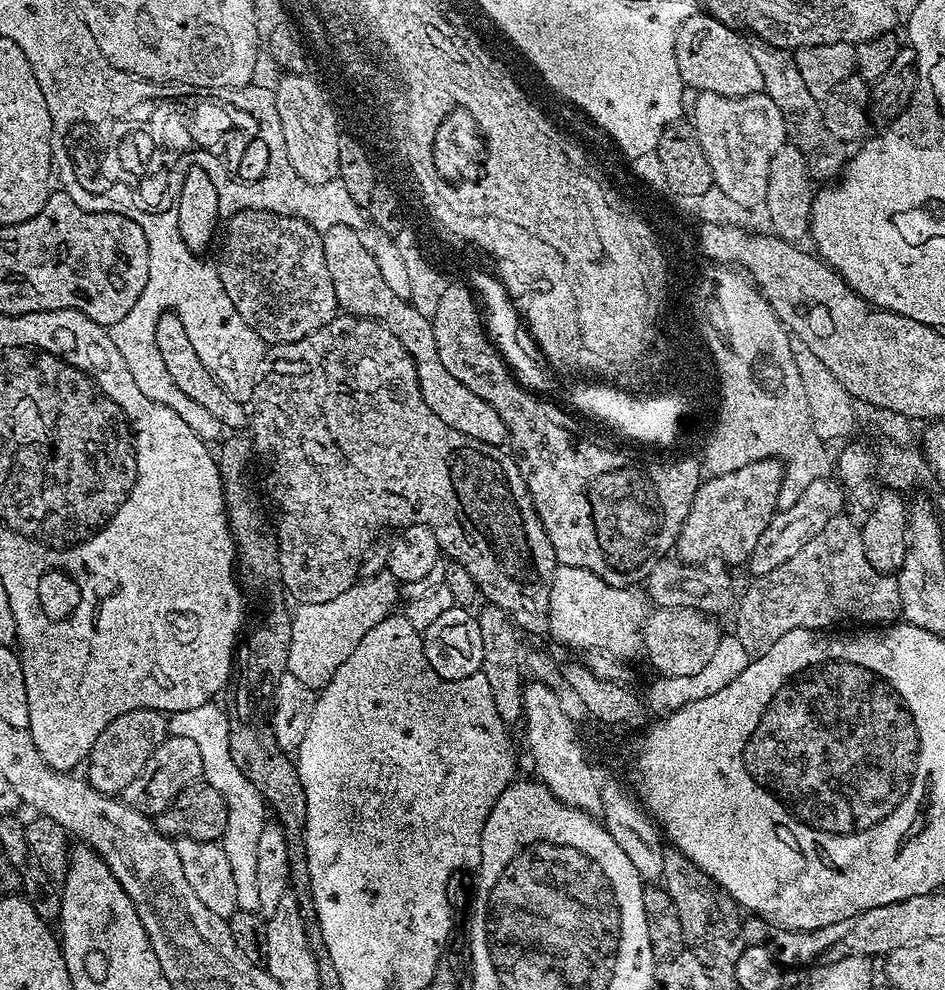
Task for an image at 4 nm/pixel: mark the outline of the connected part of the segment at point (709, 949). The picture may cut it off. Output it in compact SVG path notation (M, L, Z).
M675 850L664 853L662 886L670 894L670 898L674 898L678 918L682 918L685 945L708 964L736 965L740 952L746 947L740 925L742 909L736 899L718 887L701 868L694 866L694 862L686 858L686 854Z

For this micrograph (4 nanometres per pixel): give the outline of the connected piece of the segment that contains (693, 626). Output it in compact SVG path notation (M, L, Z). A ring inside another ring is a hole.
M653 607L644 620L643 655L648 655L649 662L657 668L655 671L661 676L695 674L697 670L705 668L718 646L722 629L716 623L717 621L707 612L699 612L696 608Z

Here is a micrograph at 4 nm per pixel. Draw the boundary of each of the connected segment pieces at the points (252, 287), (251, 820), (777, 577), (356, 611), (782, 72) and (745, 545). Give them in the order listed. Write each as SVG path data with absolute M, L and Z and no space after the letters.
M240 208L233 211L227 217L227 220L228 225L225 228L223 225L222 228L224 245L220 248L220 260L218 259L220 281L226 290L226 294L230 294L230 302L234 302L234 310L238 314L242 314L242 322L246 322L246 326L250 326L250 330L254 330L254 334L258 334L258 338L263 340L265 345L271 346L274 344L285 344L286 342L298 342L298 338L306 338L306 334L314 334L314 330L326 326L338 315L338 305L336 303L336 295L334 294L334 278L330 278L330 266L326 266L324 237L320 230L300 217L283 216L282 214L267 212L266 210Z
M216 702L194 706L194 710L182 710L168 716L168 735L191 738L202 754L203 779L222 798L228 807L226 830L218 843L226 850L230 870L234 877L234 887L238 893L238 909L245 912L260 912L257 887L258 838L266 823L264 796L250 782L250 778L239 768L232 757L232 731L228 725L228 712L219 708Z
M847 515L834 517L794 558L782 562L778 570L770 570L770 574L755 577L735 605L736 628L734 634L742 646L746 646L749 657L755 658L766 654L778 638L790 634L790 630L831 629L831 624L844 624L847 620L857 620L860 626L888 626L900 616L900 595L895 579L891 575L874 570L870 566L870 558L866 558L866 550L862 546L860 528L847 520Z
M380 571L373 576L364 576L352 583L350 590L338 594L338 598L330 598L330 602L314 602L302 604L291 613L292 629L290 630L290 642L288 643L288 671L287 675L298 678L302 686L319 690L334 678L334 670L354 654L354 646L366 638L367 632L374 630L378 622L382 622L388 616L393 615L396 602L398 603L398 581L387 572Z
M753 39L750 43L750 54L754 54L754 63L762 73L764 91L768 93L774 106L782 110L788 140L802 150L813 181L835 181L850 159L850 148L845 141L834 138L834 134L826 126L821 101L814 94L810 94L810 89L806 87L806 81L798 70L795 51L791 48L779 48L765 40Z
M777 459L751 462L733 473L709 475L694 494L690 514L676 539L675 551L685 564L719 562L724 566L743 565L750 558L762 530L777 513L778 492L782 487L784 466Z

